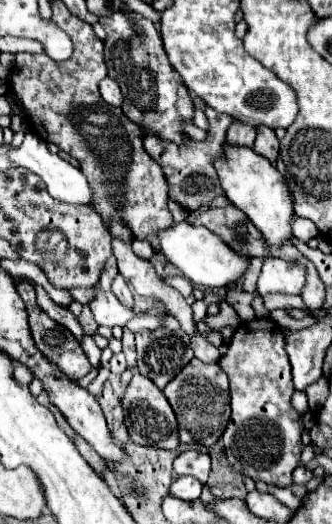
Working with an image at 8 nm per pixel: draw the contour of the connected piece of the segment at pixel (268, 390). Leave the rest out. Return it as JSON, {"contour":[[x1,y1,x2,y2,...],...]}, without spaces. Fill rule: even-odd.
{"contour":[[256,317,252,321,240,323,240,327,234,331,234,337,228,345,228,351,224,357,220,357,218,365,226,371,230,379,230,397,232,397,232,415,230,423,222,435,224,441,224,453,230,461,230,465,240,471,246,477,252,477,254,481,264,481,272,485,286,487,292,481,292,471,300,461,302,453,302,419,290,405,290,397,294,393,294,385,290,379,290,361,284,349,284,333,282,329,270,319,270,317]]}

